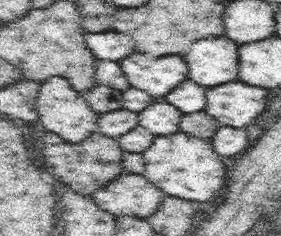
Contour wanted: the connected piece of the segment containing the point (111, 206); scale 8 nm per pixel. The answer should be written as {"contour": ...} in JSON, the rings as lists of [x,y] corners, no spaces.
{"contour":[[[122,174],[105,189],[100,189],[91,197],[96,204],[117,217],[147,219],[157,213],[165,195],[153,185],[144,174]]]}

